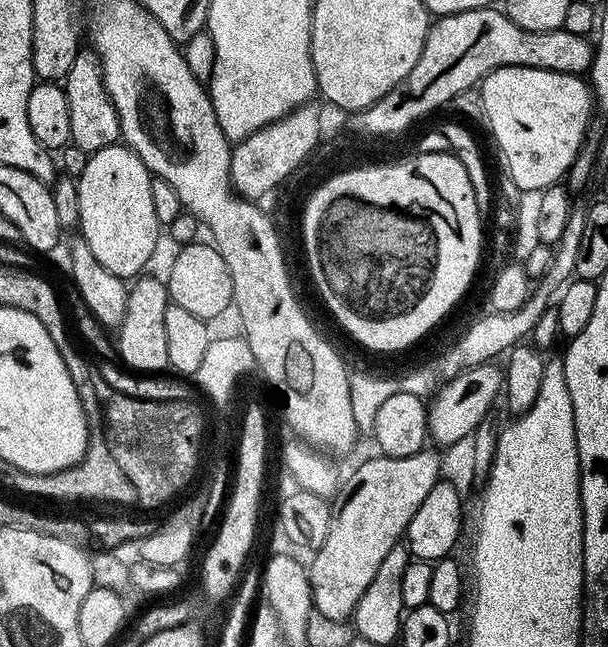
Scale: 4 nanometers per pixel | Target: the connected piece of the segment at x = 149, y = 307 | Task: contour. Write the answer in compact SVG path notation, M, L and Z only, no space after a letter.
M149 274L141 275L133 281L129 289L127 309L123 321L118 325L116 334L116 352L125 364L148 373L168 368L169 355L166 349L165 310L170 303L167 285Z

